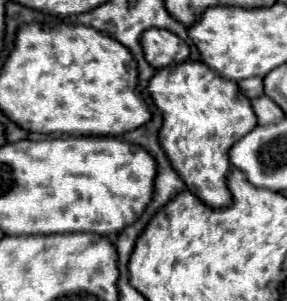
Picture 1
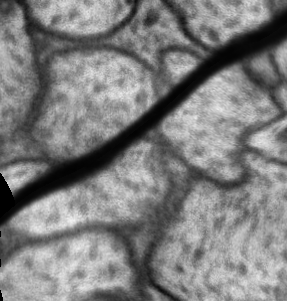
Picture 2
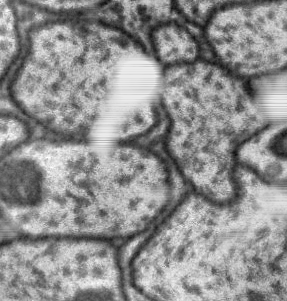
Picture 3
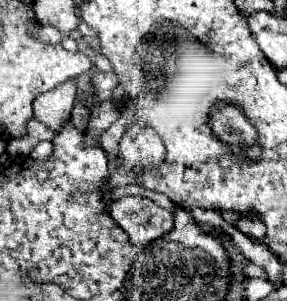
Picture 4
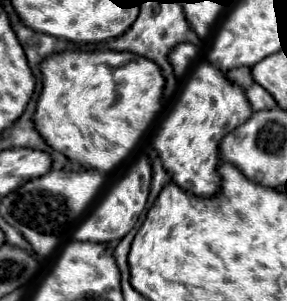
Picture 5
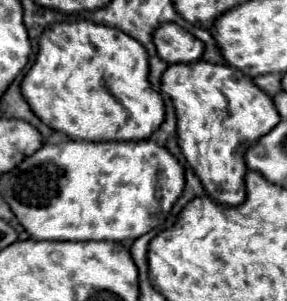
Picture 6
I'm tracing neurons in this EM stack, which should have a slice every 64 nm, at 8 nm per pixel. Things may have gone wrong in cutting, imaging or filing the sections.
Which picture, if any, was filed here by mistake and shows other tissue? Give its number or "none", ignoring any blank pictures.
4

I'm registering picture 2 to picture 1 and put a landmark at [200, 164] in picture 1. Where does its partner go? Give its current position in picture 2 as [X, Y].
[199, 147]

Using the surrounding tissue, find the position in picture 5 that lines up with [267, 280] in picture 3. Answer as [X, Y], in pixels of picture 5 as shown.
[265, 280]

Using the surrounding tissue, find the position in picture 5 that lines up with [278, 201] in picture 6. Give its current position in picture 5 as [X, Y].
[263, 199]

